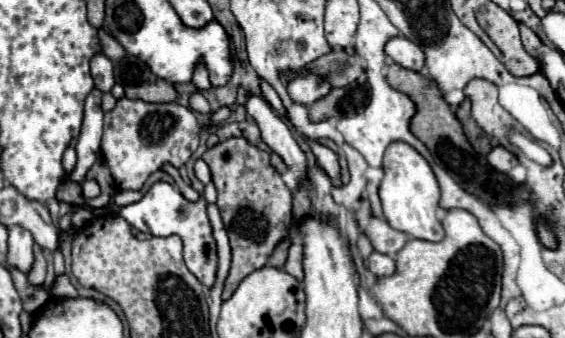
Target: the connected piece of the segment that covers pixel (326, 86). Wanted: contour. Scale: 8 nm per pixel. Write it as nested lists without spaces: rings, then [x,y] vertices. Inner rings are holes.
[[[306,73],[300,77],[290,79],[288,83],[288,93],[296,103],[312,105],[316,99],[328,95],[332,85],[318,73]]]

